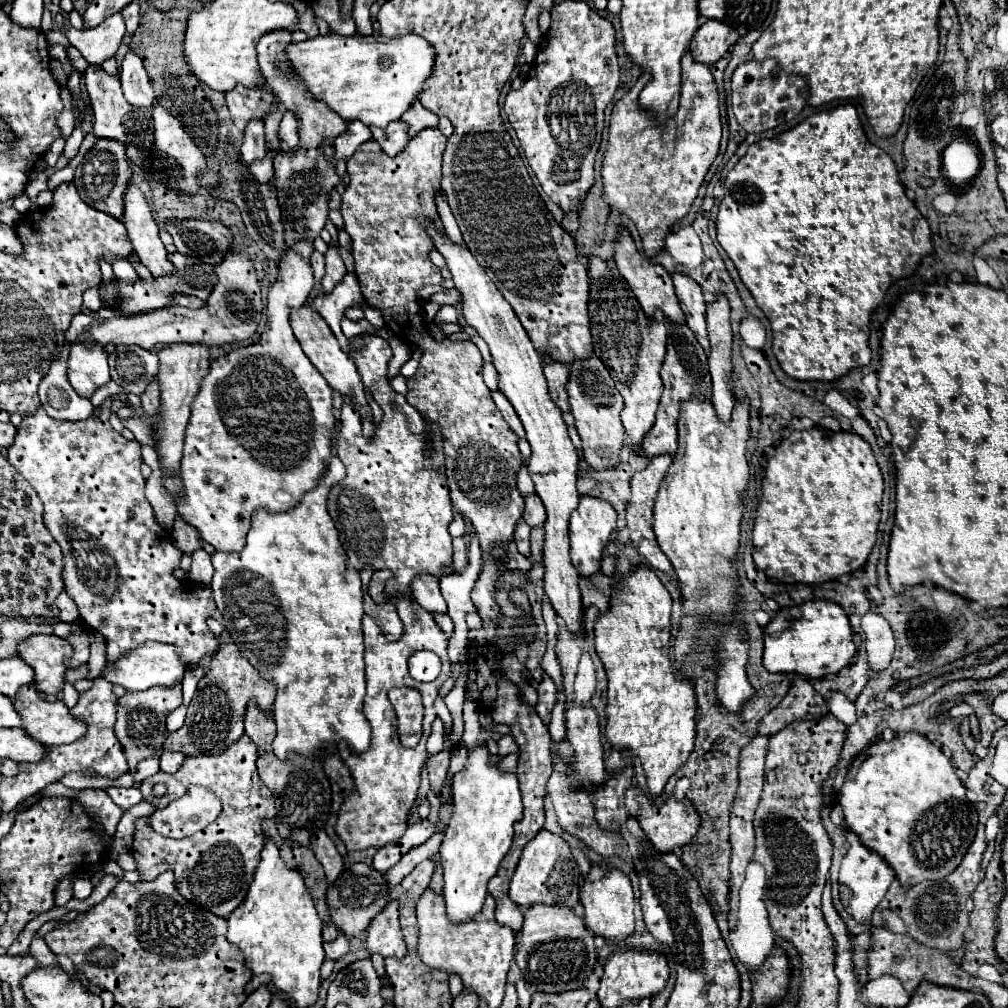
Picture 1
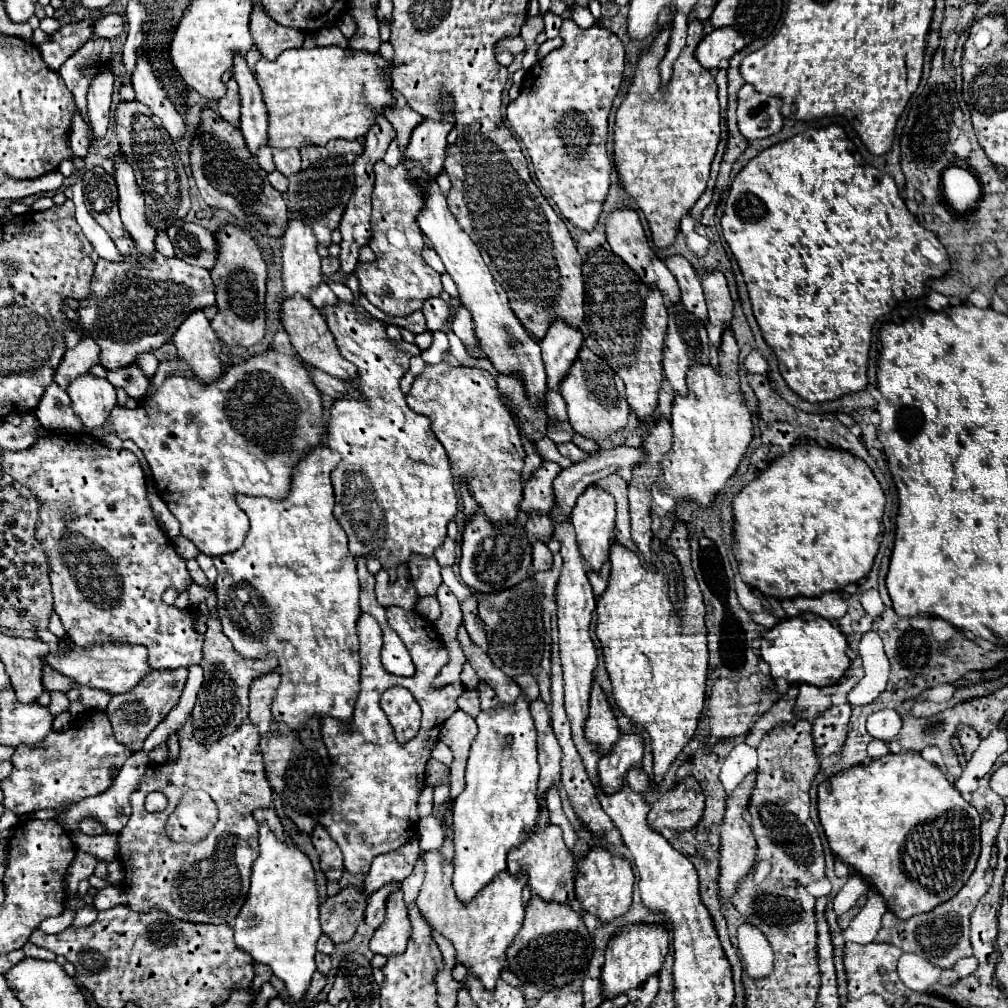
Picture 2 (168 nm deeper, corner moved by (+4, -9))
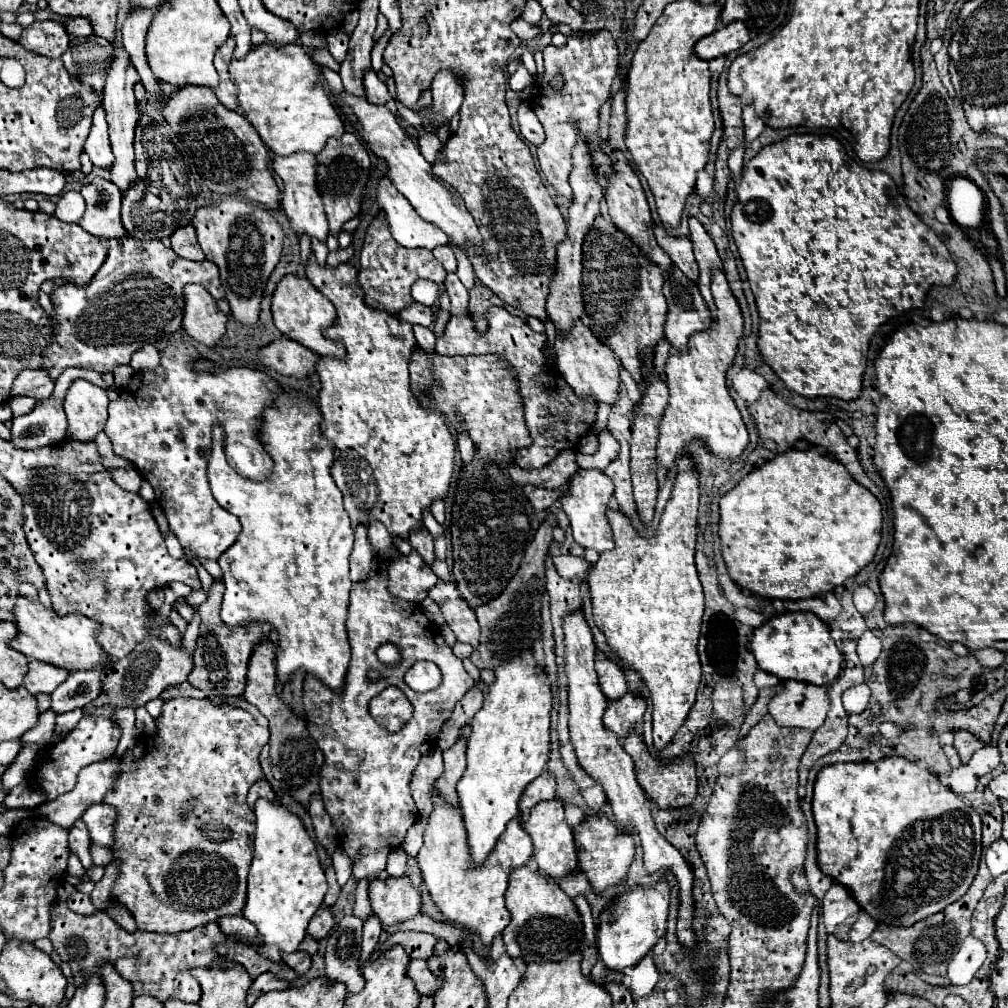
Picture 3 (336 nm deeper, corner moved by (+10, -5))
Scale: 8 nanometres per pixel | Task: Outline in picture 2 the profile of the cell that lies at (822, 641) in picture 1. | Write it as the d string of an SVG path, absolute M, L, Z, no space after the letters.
M802 613L792 619L782 619L772 629L764 629L760 655L770 665L772 679L786 679L790 683L808 683L816 687L826 687L836 685L850 667L846 647L848 647L846 637L836 625L832 625L820 615Z

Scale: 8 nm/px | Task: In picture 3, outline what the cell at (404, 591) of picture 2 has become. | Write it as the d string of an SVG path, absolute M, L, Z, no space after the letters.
M412 551L408 557L400 557L390 563L390 593L394 597L420 603L428 591L436 585L438 577L430 567L426 567L424 559Z

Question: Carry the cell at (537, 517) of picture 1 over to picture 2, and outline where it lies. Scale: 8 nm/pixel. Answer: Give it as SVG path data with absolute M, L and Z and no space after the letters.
M542 463L538 471L530 477L530 481L524 483L524 497L520 503L520 509L530 515L530 513L540 513L540 515L550 515L552 511L552 481L560 473L560 465L556 463Z

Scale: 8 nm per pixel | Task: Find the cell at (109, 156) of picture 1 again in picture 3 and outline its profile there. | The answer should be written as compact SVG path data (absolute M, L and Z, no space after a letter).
M96 177L90 185L82 187L82 197L86 201L86 213L78 223L84 231L96 237L124 237L120 223L120 189L112 181Z

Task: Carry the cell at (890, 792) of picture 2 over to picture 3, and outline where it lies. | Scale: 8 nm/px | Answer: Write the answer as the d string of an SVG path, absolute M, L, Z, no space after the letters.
M886 757L886 759L880 759L876 763L864 761L864 763L826 765L818 773L816 783L814 783L812 813L814 813L814 821L816 821L816 829L818 829L816 851L818 851L818 865L820 865L822 873L828 875L830 879L834 879L836 883L844 885L846 889L850 889L852 897L862 907L862 911L866 911L878 923L894 925L894 927L910 927L916 921L922 921L922 919L938 913L938 911L944 911L950 903L958 901L968 891L968 887L972 885L972 881L978 873L980 855L982 855L982 835L980 835L982 821L980 821L980 815L976 811L972 811L970 805L966 805L962 801L962 797L958 797L948 787L944 787L936 775L932 775L928 769L920 767L918 763L908 761L904 757Z

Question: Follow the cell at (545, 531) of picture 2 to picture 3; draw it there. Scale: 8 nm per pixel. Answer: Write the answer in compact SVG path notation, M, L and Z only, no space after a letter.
M524 485L524 491L526 491L526 497L530 499L530 503L534 503L534 509L538 513L544 513L548 507L552 507L562 497L560 489L542 489L542 487L534 487L534 485Z

